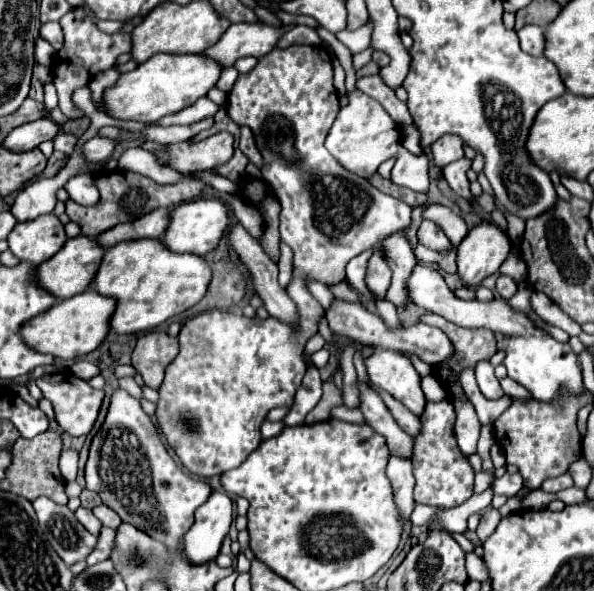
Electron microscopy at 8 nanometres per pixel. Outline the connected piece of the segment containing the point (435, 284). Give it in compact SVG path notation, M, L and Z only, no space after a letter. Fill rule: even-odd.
M416 265L410 279L408 279L408 297L414 305L430 311L430 313L438 313L442 317L446 317L448 321L460 325L460 327L468 327L468 329L490 329L494 333L500 333L504 335L504 339L510 339L510 337L520 337L520 335L530 335L530 333L536 333L536 323L522 311L518 309L512 309L508 301L504 299L492 299L492 301L478 301L478 299L472 299L472 301L464 301L464 299L458 299L446 285L446 281L442 279L440 273L436 273L434 269L430 267L424 267L424 265Z

